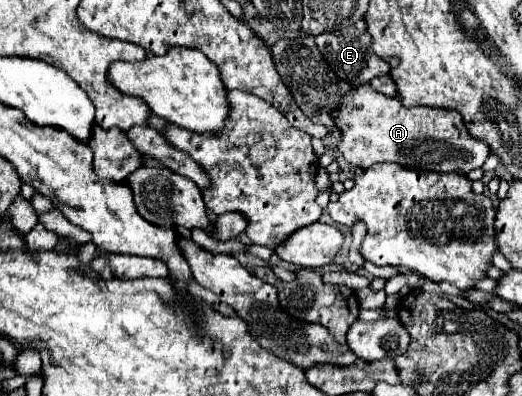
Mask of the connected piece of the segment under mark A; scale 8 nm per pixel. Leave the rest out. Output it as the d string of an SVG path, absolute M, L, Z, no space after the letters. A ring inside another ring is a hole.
M361 85L345 95L335 123L343 135L339 151L353 167L361 169L389 161L409 169L461 175L481 167L491 153L487 143L469 135L457 111L437 107L405 107L399 99L373 91L371 85Z

